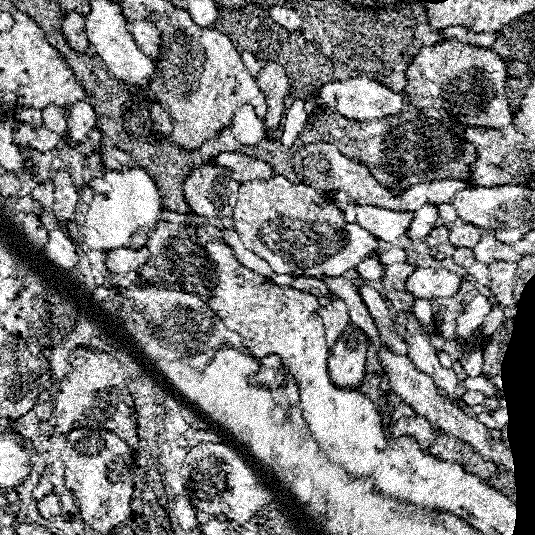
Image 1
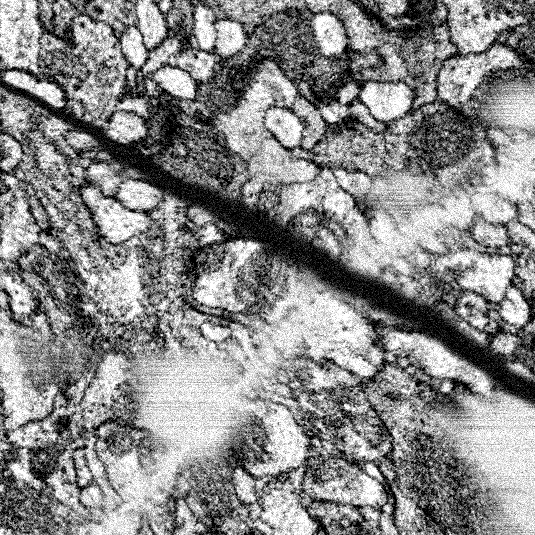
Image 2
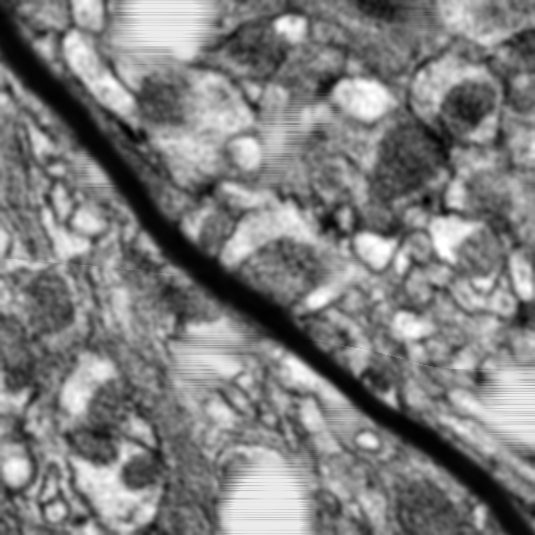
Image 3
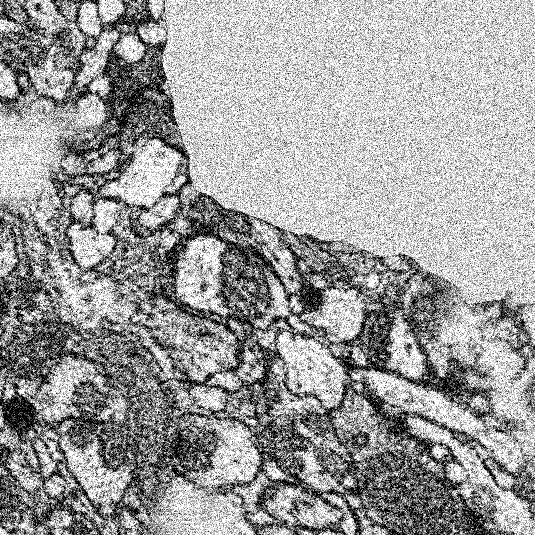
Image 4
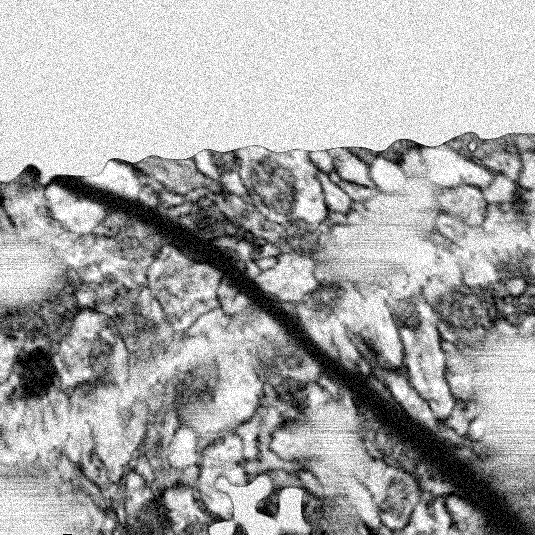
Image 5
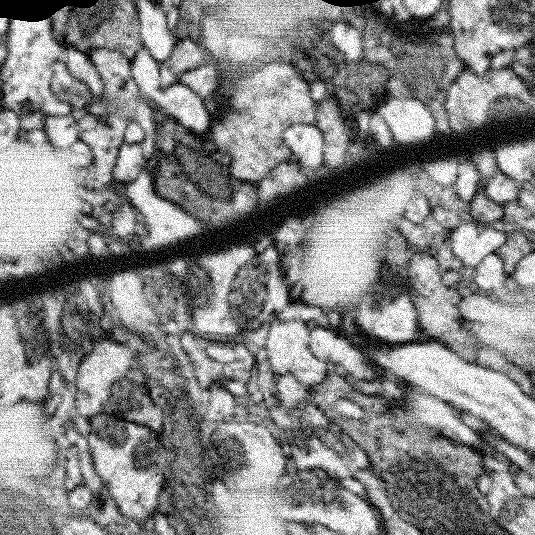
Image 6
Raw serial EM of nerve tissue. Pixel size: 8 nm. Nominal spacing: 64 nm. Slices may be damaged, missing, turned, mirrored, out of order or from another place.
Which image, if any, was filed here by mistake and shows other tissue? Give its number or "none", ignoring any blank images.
none

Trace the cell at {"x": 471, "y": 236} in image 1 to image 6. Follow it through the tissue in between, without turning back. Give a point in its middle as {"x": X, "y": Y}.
{"x": 500, "y": 190}

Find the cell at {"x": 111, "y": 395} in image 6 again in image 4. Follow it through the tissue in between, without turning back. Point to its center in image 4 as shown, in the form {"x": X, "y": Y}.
{"x": 77, "y": 391}

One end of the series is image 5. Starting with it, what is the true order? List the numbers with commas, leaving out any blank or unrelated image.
5, 4, 2, 6, 3, 1

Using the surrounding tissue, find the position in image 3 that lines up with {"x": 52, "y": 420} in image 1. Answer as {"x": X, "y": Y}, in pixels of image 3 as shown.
{"x": 55, "y": 414}

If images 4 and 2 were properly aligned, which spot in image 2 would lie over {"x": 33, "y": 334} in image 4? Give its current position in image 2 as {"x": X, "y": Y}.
{"x": 81, "y": 336}

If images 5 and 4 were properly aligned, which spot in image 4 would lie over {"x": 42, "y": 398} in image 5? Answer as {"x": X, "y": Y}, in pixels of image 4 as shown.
{"x": 28, "y": 433}

